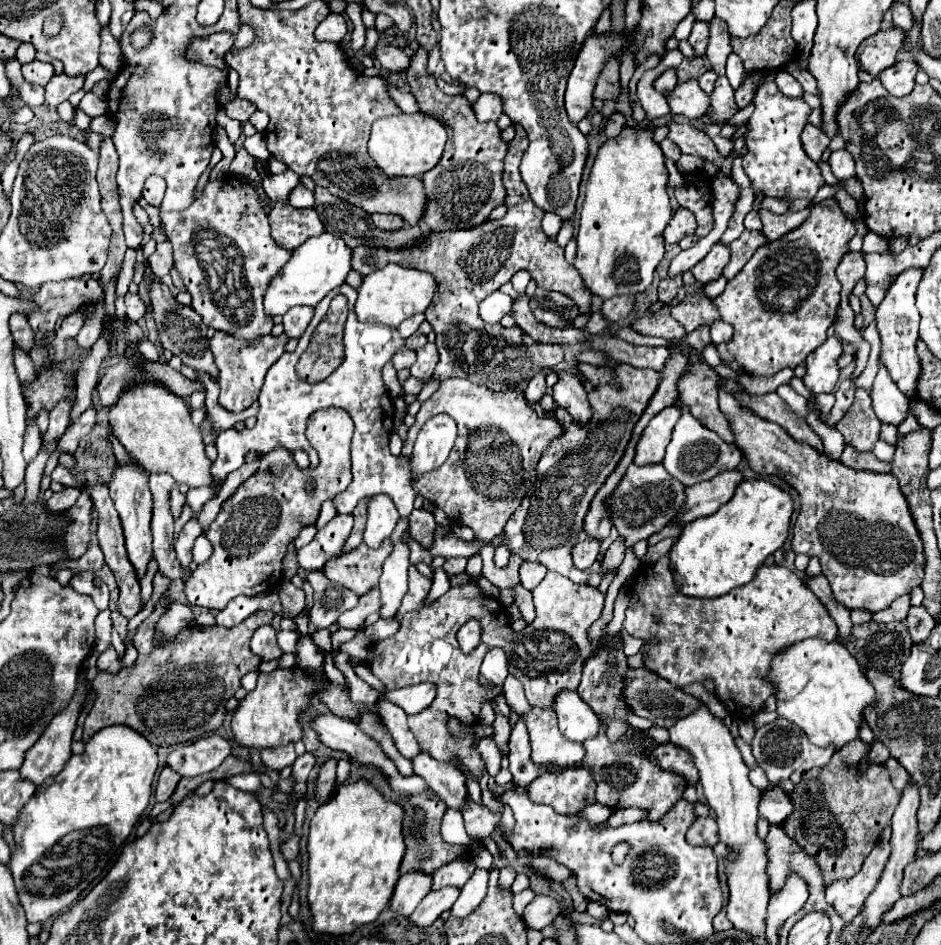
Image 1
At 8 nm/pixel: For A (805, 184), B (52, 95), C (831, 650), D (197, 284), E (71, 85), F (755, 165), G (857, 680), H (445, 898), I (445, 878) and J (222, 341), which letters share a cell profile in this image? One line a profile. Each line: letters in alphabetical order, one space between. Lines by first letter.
A F
B E
C G
D
H
I
J

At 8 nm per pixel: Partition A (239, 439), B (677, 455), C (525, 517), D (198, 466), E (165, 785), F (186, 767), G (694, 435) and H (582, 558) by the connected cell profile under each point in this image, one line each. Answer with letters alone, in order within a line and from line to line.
A
B G
C
D
E
F
H

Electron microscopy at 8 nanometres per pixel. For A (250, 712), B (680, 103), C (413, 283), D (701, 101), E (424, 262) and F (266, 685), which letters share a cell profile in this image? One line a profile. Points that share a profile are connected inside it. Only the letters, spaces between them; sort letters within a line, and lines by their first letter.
A F
B D
C
E

